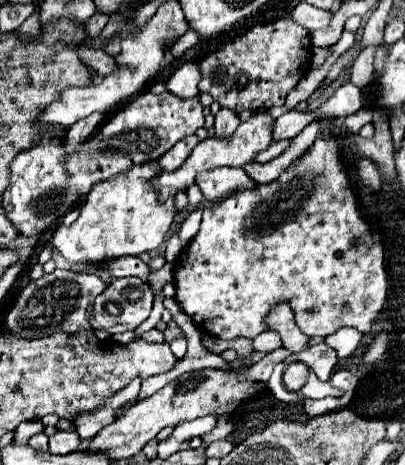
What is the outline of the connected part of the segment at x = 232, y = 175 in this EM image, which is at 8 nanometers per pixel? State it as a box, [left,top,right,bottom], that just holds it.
[196,167,256,205]

